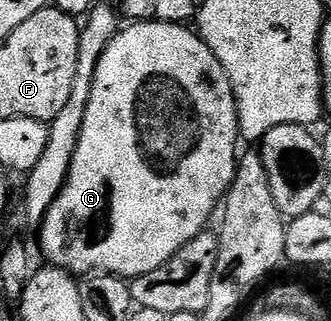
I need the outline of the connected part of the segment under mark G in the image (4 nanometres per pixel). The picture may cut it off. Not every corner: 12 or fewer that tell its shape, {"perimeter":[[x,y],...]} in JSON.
{"perimeter":[[121,27],[38,229],[80,278],[158,270],[241,143],[191,27]]}

